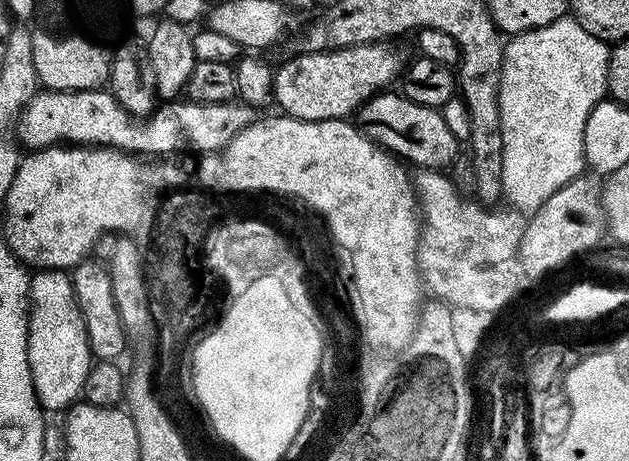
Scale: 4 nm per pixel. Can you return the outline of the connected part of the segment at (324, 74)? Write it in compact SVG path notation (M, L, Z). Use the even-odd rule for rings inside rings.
M383 43L363 44L353 48L339 48L333 52L293 55L293 60L282 65L280 69L275 69L274 79L271 81L275 107L283 115L293 116L296 120L342 120L351 117L371 96L385 91L396 75L395 80L401 75L400 56L388 47L392 46L385 46Z

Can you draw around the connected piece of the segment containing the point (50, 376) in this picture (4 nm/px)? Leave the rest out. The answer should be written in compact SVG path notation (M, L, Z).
M64 270L37 271L35 275L31 277L28 285L28 298L30 301L30 311L28 314L28 361L30 362L30 374L32 375L32 381L34 382L34 390L36 391L36 396L40 399L41 408L47 410L49 413L60 411L60 413L63 413L65 409L81 399L84 391L84 383L86 382L86 374L91 370L94 363L94 357L90 350L90 346L88 345L88 335L86 334L84 319L80 313L80 307L77 306L76 299L74 298L74 286L72 285L71 275Z

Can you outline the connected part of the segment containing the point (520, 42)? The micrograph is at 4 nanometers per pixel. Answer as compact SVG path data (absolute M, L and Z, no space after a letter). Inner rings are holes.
M565 14L559 20L521 32L504 44L504 61L500 67L500 130L502 132L502 186L511 207L521 214L537 212L562 186L585 171L584 130L590 110L608 91L609 45L586 34L577 20Z

